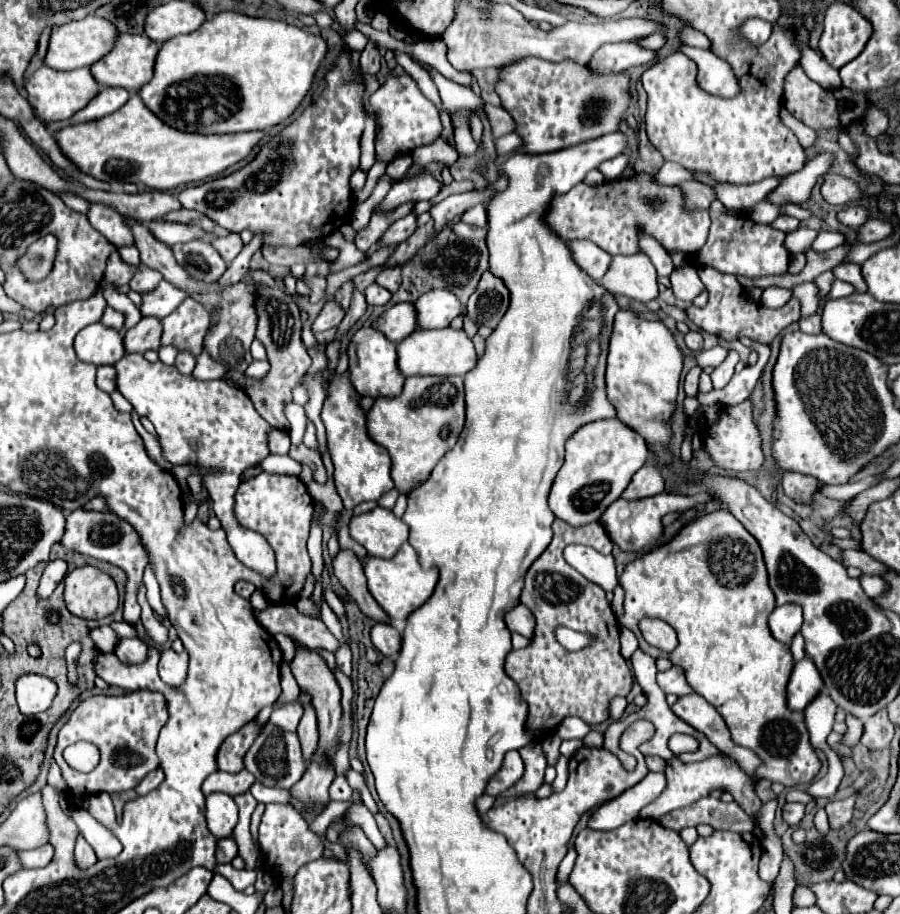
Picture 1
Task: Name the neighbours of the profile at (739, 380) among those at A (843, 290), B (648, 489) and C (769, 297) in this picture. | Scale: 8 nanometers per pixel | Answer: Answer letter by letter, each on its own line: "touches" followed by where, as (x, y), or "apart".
A: apart
B: apart
C: apart

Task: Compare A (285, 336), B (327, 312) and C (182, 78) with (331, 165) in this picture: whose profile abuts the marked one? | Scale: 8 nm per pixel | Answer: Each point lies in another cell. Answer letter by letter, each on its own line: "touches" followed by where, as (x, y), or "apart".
A: apart
B: apart
C: touches (277, 126)

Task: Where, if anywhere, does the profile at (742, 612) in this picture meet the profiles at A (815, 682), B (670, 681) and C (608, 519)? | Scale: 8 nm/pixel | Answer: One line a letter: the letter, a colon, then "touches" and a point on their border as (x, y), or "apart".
A: touches (786, 692)
B: touches (685, 676)
C: touches (649, 548)

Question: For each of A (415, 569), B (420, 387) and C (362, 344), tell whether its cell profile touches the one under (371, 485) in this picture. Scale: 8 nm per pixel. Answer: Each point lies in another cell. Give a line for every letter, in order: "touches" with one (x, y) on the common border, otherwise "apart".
A: apart
B: touches (379, 445)
C: touches (350, 384)

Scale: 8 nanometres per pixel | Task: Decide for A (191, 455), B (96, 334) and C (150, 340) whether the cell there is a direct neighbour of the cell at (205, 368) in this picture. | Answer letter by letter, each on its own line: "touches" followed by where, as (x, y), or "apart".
A: touches (204, 380)
B: apart
C: apart

